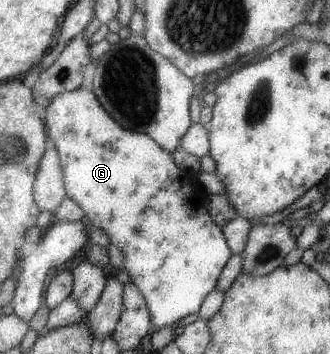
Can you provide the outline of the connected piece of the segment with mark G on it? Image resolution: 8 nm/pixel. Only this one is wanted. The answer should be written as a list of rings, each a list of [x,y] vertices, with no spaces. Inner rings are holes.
[[[74,89],[70,92],[61,92],[53,96],[47,106],[44,107],[46,114],[44,120],[44,135],[49,137],[51,147],[55,148],[61,164],[62,180],[64,185],[64,195],[73,199],[83,210],[84,221],[93,229],[101,229],[107,233],[110,243],[121,249],[124,260],[122,261],[123,270],[129,274],[129,279],[133,285],[142,293],[150,313],[150,323],[153,329],[161,329],[164,325],[171,325],[177,320],[191,319],[199,309],[205,295],[216,287],[216,281],[221,269],[225,265],[227,258],[232,254],[225,241],[222,229],[215,225],[207,214],[205,202],[207,193],[200,187],[195,176],[185,168],[177,167],[168,151],[157,145],[147,134],[134,132],[122,128],[102,107],[99,105],[95,94],[87,89]]]

